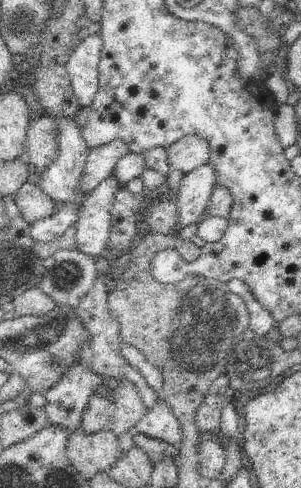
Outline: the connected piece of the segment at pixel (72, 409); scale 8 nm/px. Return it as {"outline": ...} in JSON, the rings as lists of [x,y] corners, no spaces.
{"outline":[[[84,364],[68,366],[68,372],[64,372],[64,376],[44,393],[46,404],[43,410],[48,416],[47,425],[60,426],[68,436],[72,435],[81,427],[92,394],[106,381]]]}

